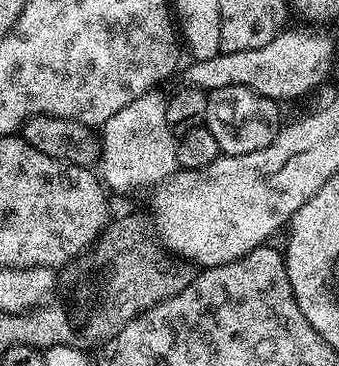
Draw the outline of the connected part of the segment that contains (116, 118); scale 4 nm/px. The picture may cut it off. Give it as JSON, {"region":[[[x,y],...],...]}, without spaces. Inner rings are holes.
{"region":[[[154,90],[135,98],[135,102],[123,106],[119,114],[107,118],[100,129],[99,176],[110,193],[141,192],[144,188],[153,190],[178,171],[178,137],[173,135],[167,122],[166,97],[159,93]]]}

